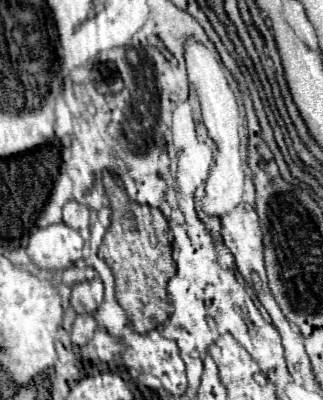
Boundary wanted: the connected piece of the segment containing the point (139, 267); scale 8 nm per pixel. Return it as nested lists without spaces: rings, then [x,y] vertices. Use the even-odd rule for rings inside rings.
[[[108,170],[102,176],[106,194],[110,198],[111,220],[98,249],[98,256],[104,258],[114,272],[118,290],[116,300],[128,314],[130,328],[146,334],[160,328],[170,314],[166,312],[166,284],[176,274],[176,262],[170,256],[170,232],[154,230],[150,210],[142,210],[138,204],[134,204],[132,210],[126,190],[114,180],[114,176]]]

